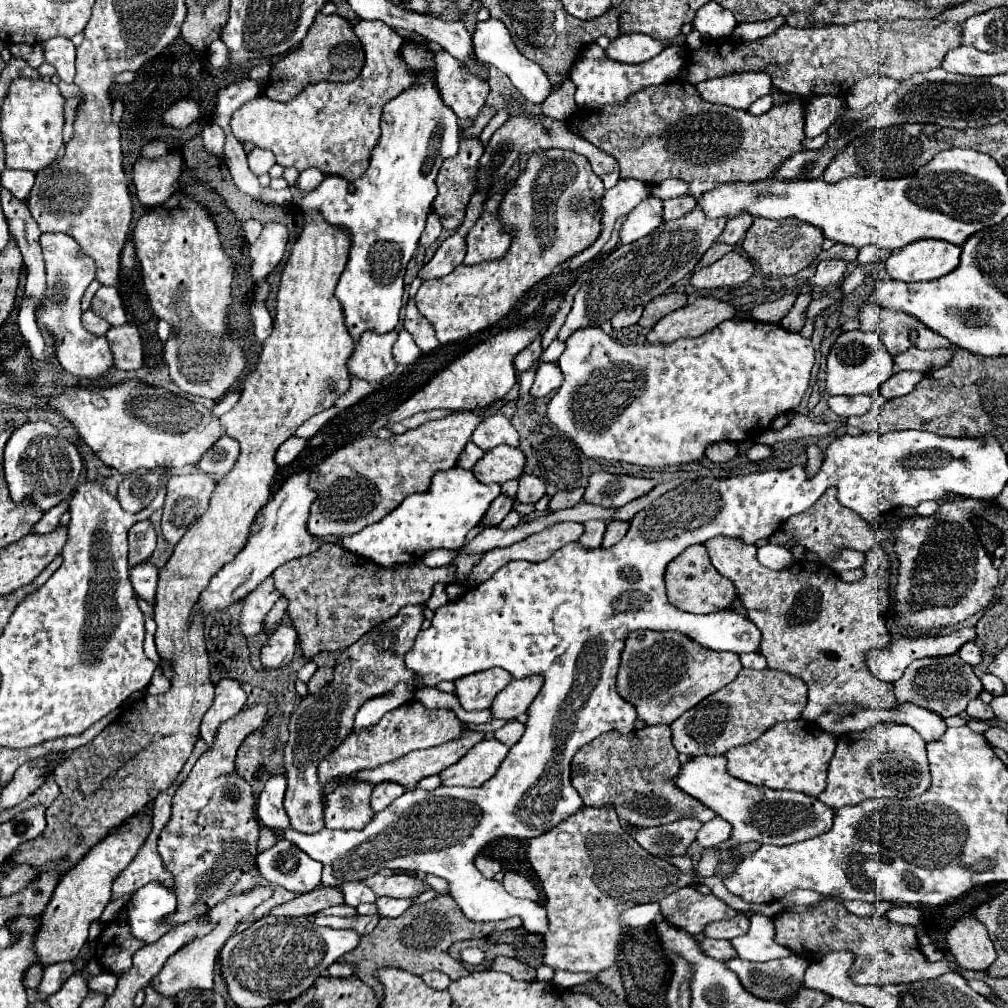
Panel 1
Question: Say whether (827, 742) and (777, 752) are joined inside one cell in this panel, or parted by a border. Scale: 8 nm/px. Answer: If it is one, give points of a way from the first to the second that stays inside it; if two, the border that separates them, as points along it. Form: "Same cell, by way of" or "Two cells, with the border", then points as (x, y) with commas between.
Same cell, by way of (791, 755)

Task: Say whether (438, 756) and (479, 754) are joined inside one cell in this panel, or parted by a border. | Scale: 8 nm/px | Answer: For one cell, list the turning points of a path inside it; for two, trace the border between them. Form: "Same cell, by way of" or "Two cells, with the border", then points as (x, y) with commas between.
Two cells, with the border (439, 774), (446, 767), (458, 763), (474, 745), (477, 745), (489, 736)

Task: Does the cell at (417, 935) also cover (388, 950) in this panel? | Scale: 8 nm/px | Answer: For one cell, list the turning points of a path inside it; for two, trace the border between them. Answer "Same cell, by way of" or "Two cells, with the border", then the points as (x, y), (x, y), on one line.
Same cell, by way of (386, 946)

